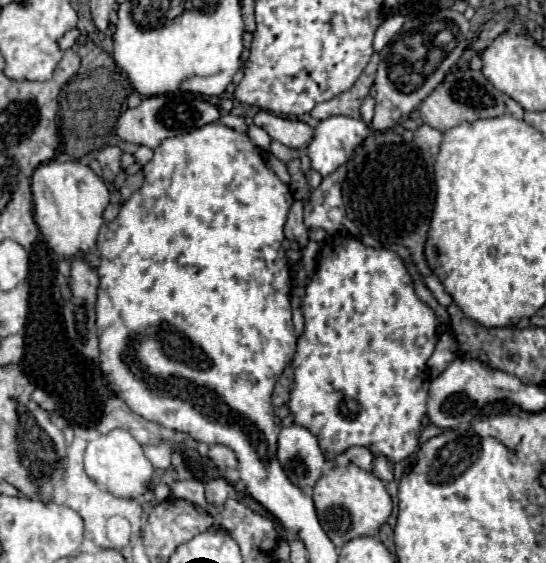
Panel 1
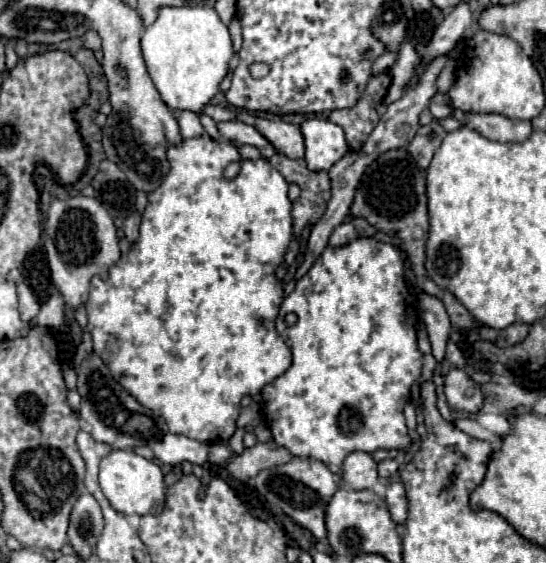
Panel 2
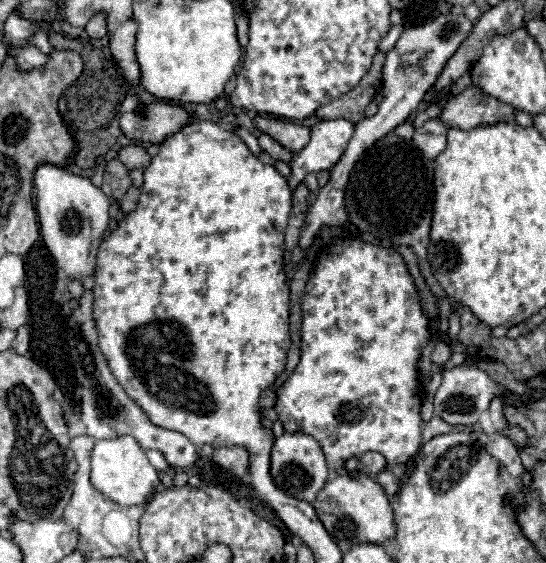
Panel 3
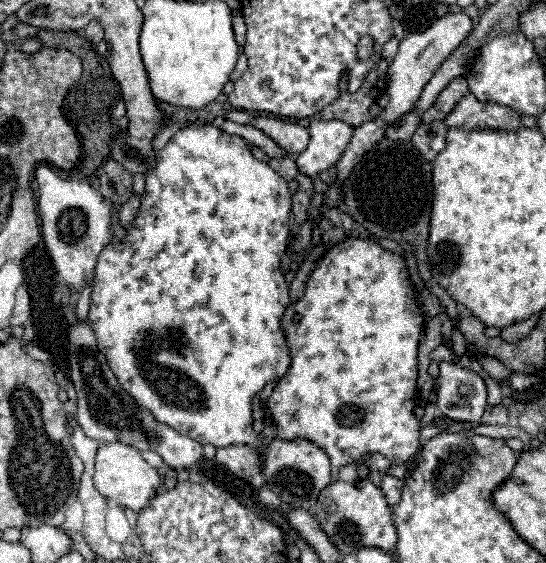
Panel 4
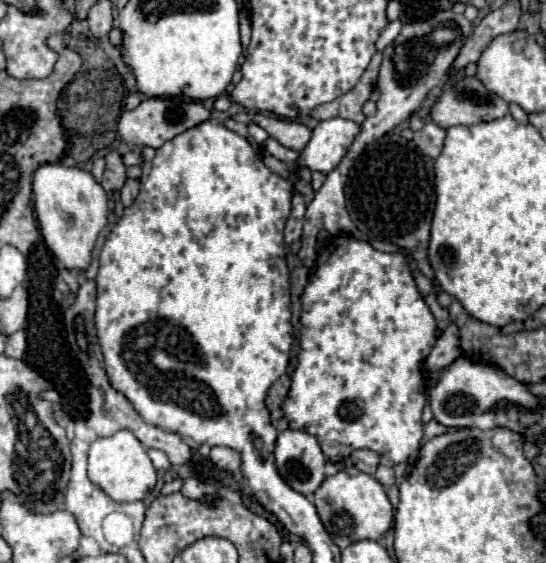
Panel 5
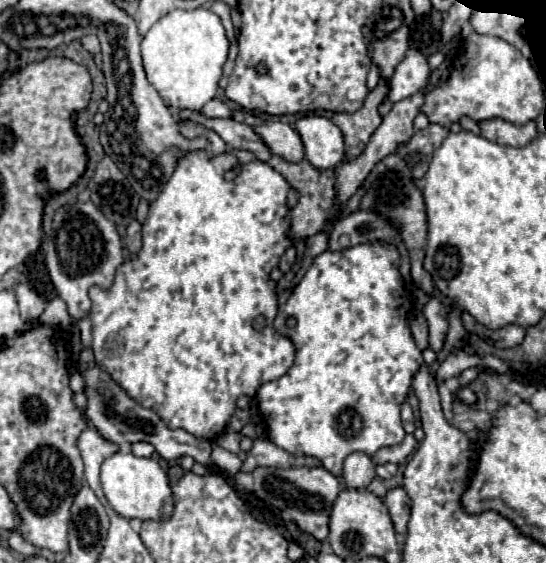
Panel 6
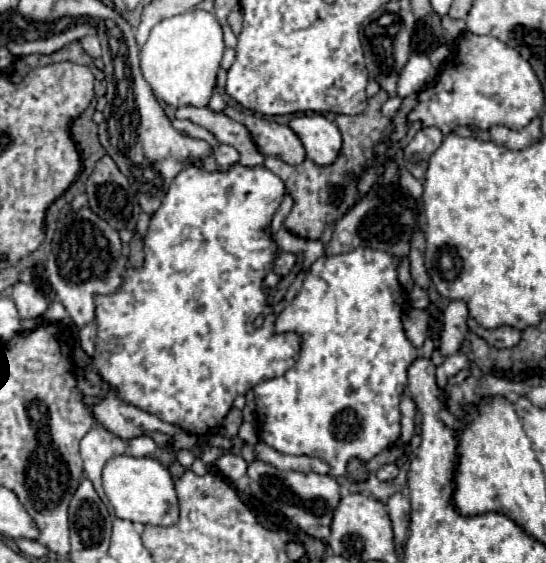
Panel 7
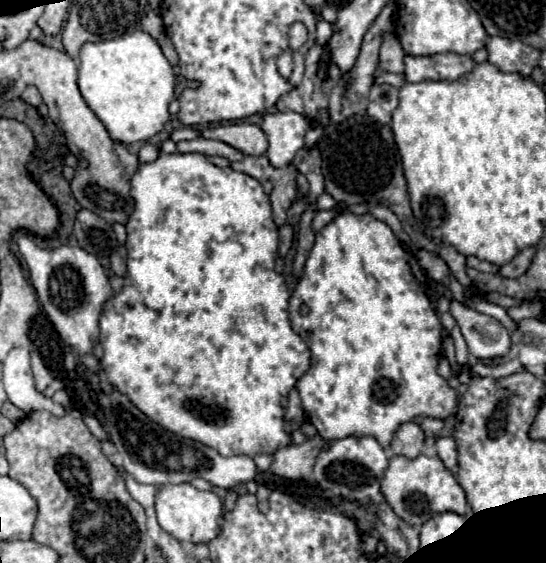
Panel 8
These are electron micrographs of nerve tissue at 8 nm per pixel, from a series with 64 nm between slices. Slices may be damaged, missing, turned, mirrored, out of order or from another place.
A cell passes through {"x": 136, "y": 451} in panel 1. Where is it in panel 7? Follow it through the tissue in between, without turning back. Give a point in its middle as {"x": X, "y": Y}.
{"x": 141, "y": 490}

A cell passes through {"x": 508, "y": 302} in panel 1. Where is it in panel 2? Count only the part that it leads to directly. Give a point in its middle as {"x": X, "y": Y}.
{"x": 509, "y": 236}

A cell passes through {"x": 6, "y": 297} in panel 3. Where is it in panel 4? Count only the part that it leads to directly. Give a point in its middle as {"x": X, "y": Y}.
{"x": 2, "y": 293}

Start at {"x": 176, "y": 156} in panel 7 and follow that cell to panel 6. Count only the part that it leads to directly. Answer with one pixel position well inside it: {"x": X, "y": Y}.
{"x": 137, "y": 130}

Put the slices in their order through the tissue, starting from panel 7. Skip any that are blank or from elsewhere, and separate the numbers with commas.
7, 6, 2, 8, 4, 3, 5, 1

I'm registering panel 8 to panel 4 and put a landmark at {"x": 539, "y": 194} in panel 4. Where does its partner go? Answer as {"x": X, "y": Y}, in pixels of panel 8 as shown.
{"x": 504, "y": 123}

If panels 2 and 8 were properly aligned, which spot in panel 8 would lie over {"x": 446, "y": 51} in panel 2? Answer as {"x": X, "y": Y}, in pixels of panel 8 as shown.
{"x": 375, "y": 12}

